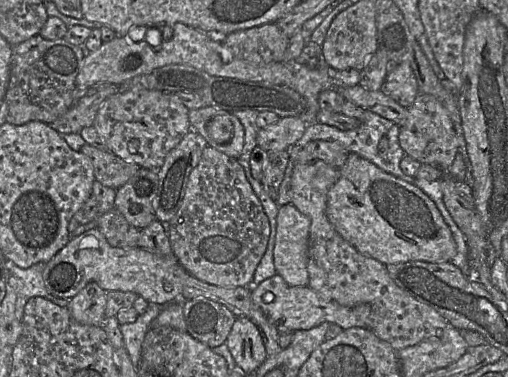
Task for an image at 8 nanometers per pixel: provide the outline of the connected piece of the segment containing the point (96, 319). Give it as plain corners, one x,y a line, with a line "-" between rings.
89,282
69,300
67,308
80,324
103,326
105,323
106,291
95,282

